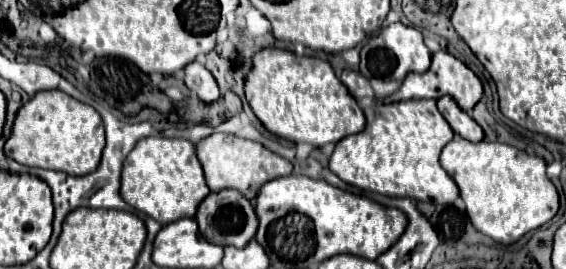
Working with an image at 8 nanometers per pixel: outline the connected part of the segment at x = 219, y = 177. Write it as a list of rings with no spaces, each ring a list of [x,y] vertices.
[[[213,133],[205,137],[203,141],[199,141],[197,157],[203,165],[205,179],[211,191],[221,191],[221,189],[231,187],[231,189],[241,191],[247,199],[255,199],[265,183],[277,177],[285,177],[293,171],[293,165],[287,159],[269,151],[265,145],[235,137],[235,135],[227,135],[227,133]]]

